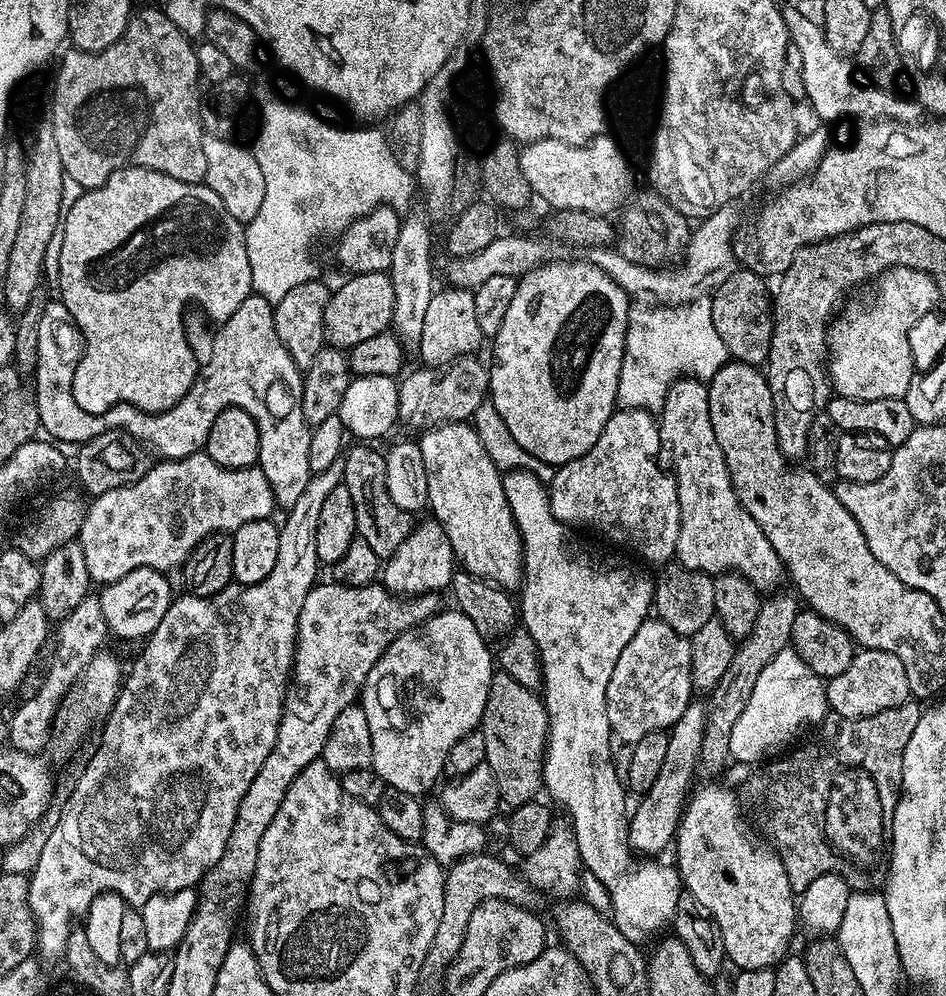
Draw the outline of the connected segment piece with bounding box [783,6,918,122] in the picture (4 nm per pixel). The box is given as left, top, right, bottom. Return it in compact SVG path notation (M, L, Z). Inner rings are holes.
M796 6L783 9L784 21L788 27L791 47L800 55L800 80L804 83L804 92L820 120L848 120L851 116L864 116L869 121L881 118L895 118L901 122L917 119L918 105L915 99L899 100L895 91L871 86L859 88L852 81L854 68L845 57L838 55L824 41L823 27L804 18ZM849 64L849 65L848 65Z

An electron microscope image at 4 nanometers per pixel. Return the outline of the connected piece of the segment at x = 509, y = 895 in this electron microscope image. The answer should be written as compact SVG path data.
M489 854L463 856L451 865L444 873L444 897L442 898L442 919L438 921L438 930L434 933L432 952L448 952L454 954L462 946L462 938L466 936L466 926L470 923L470 914L474 914L476 907L487 900L509 900L511 904L520 904L523 908L531 909L532 903L538 897L537 889L533 888L519 871L512 872L512 868L504 860Z

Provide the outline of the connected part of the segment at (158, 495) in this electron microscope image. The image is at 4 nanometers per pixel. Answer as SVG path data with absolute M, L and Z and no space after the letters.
M203 450L190 454L181 460L165 460L153 463L152 469L142 478L138 478L138 482L127 484L118 490L106 490L106 494L95 497L91 503L87 505L78 539L82 546L82 554L86 557L86 570L90 570L92 584L96 586L118 582L122 578L126 578L126 574L130 574L130 570L138 570L139 568L157 568L159 572L163 573L167 573L169 571L168 568L179 569L184 561L188 559L188 555L208 536L212 536L216 532L231 534L235 532L238 526L242 526L246 522L269 519L277 511L274 490L270 486L270 482L266 482L266 474L259 466L251 468L223 468L218 466L218 462L214 462L214 458L210 458L207 452Z

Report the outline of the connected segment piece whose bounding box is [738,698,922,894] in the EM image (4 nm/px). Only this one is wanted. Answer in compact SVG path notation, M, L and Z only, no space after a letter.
M909 698L890 710L866 718L829 714L818 725L820 737L813 744L769 759L749 771L752 773L738 788L738 799L759 835L780 855L793 893L801 894L814 878L827 872L840 875L852 892L875 892L887 880L889 853L886 849L890 844L892 819L900 797L902 758L910 734L914 734L918 727L921 711L921 705Z

